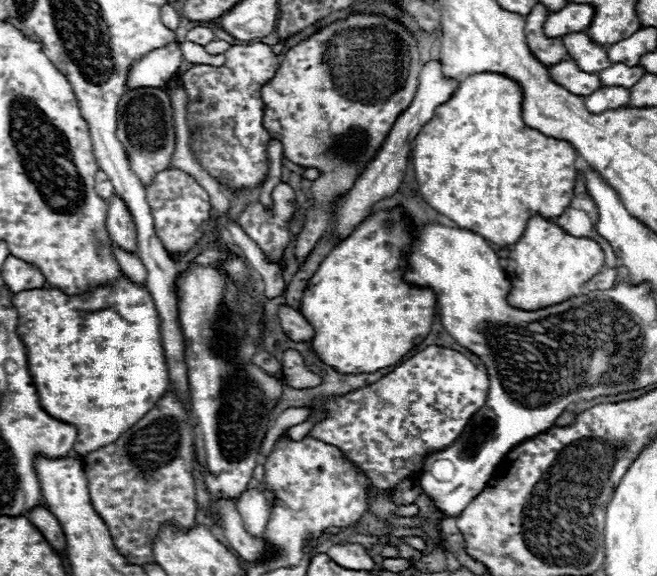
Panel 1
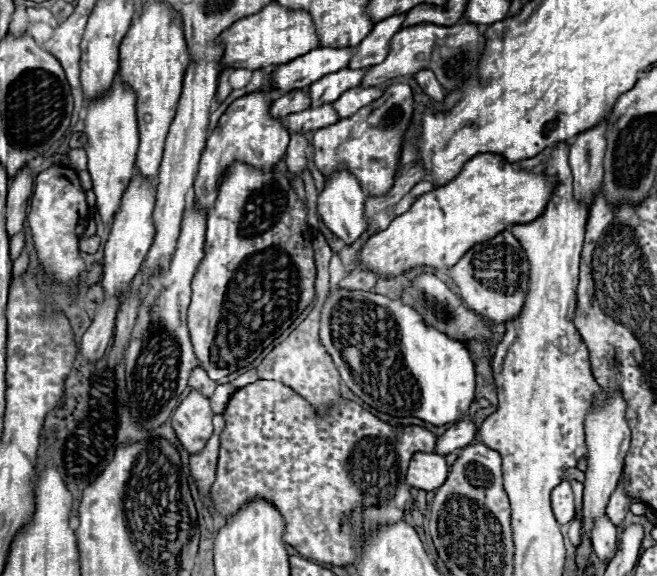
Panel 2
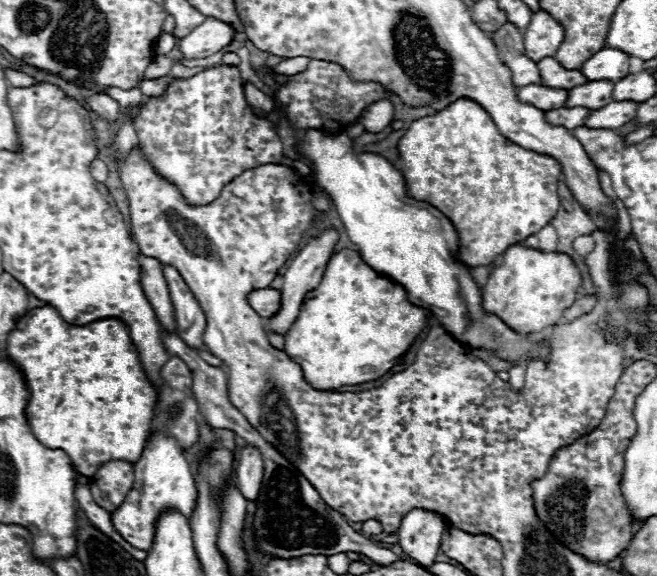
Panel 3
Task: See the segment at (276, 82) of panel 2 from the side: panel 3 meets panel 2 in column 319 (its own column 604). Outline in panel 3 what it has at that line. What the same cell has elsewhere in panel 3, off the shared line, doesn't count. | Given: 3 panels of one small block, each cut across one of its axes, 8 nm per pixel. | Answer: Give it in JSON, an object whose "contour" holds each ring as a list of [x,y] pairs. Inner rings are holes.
{"contour":[[[602,48],[596,54],[592,54],[590,60],[582,64],[580,70],[584,70],[584,76],[588,78],[588,82],[592,82],[592,78],[620,80],[628,74],[628,60],[630,56],[620,50]]]}

